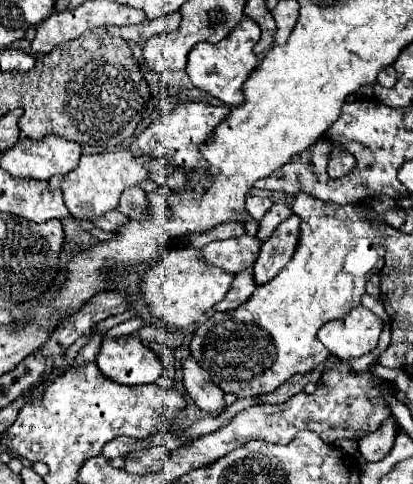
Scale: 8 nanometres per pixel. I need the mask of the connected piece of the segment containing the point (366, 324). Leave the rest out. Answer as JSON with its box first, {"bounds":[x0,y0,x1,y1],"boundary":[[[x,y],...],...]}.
{"bounds":[319,305,383,361],"boundary":[[[363,305],[351,309],[341,319],[333,319],[319,329],[319,341],[343,361],[363,357],[377,349],[383,323]]]}

